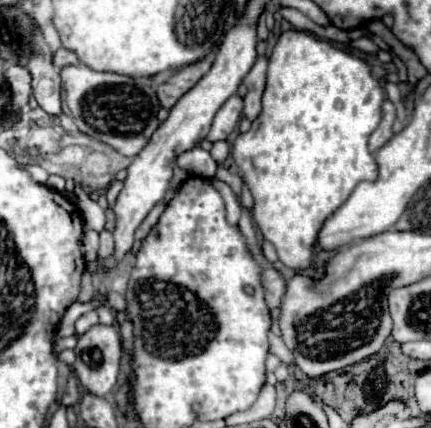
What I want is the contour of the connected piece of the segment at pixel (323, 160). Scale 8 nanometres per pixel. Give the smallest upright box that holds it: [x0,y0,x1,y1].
[231,29,385,269]

